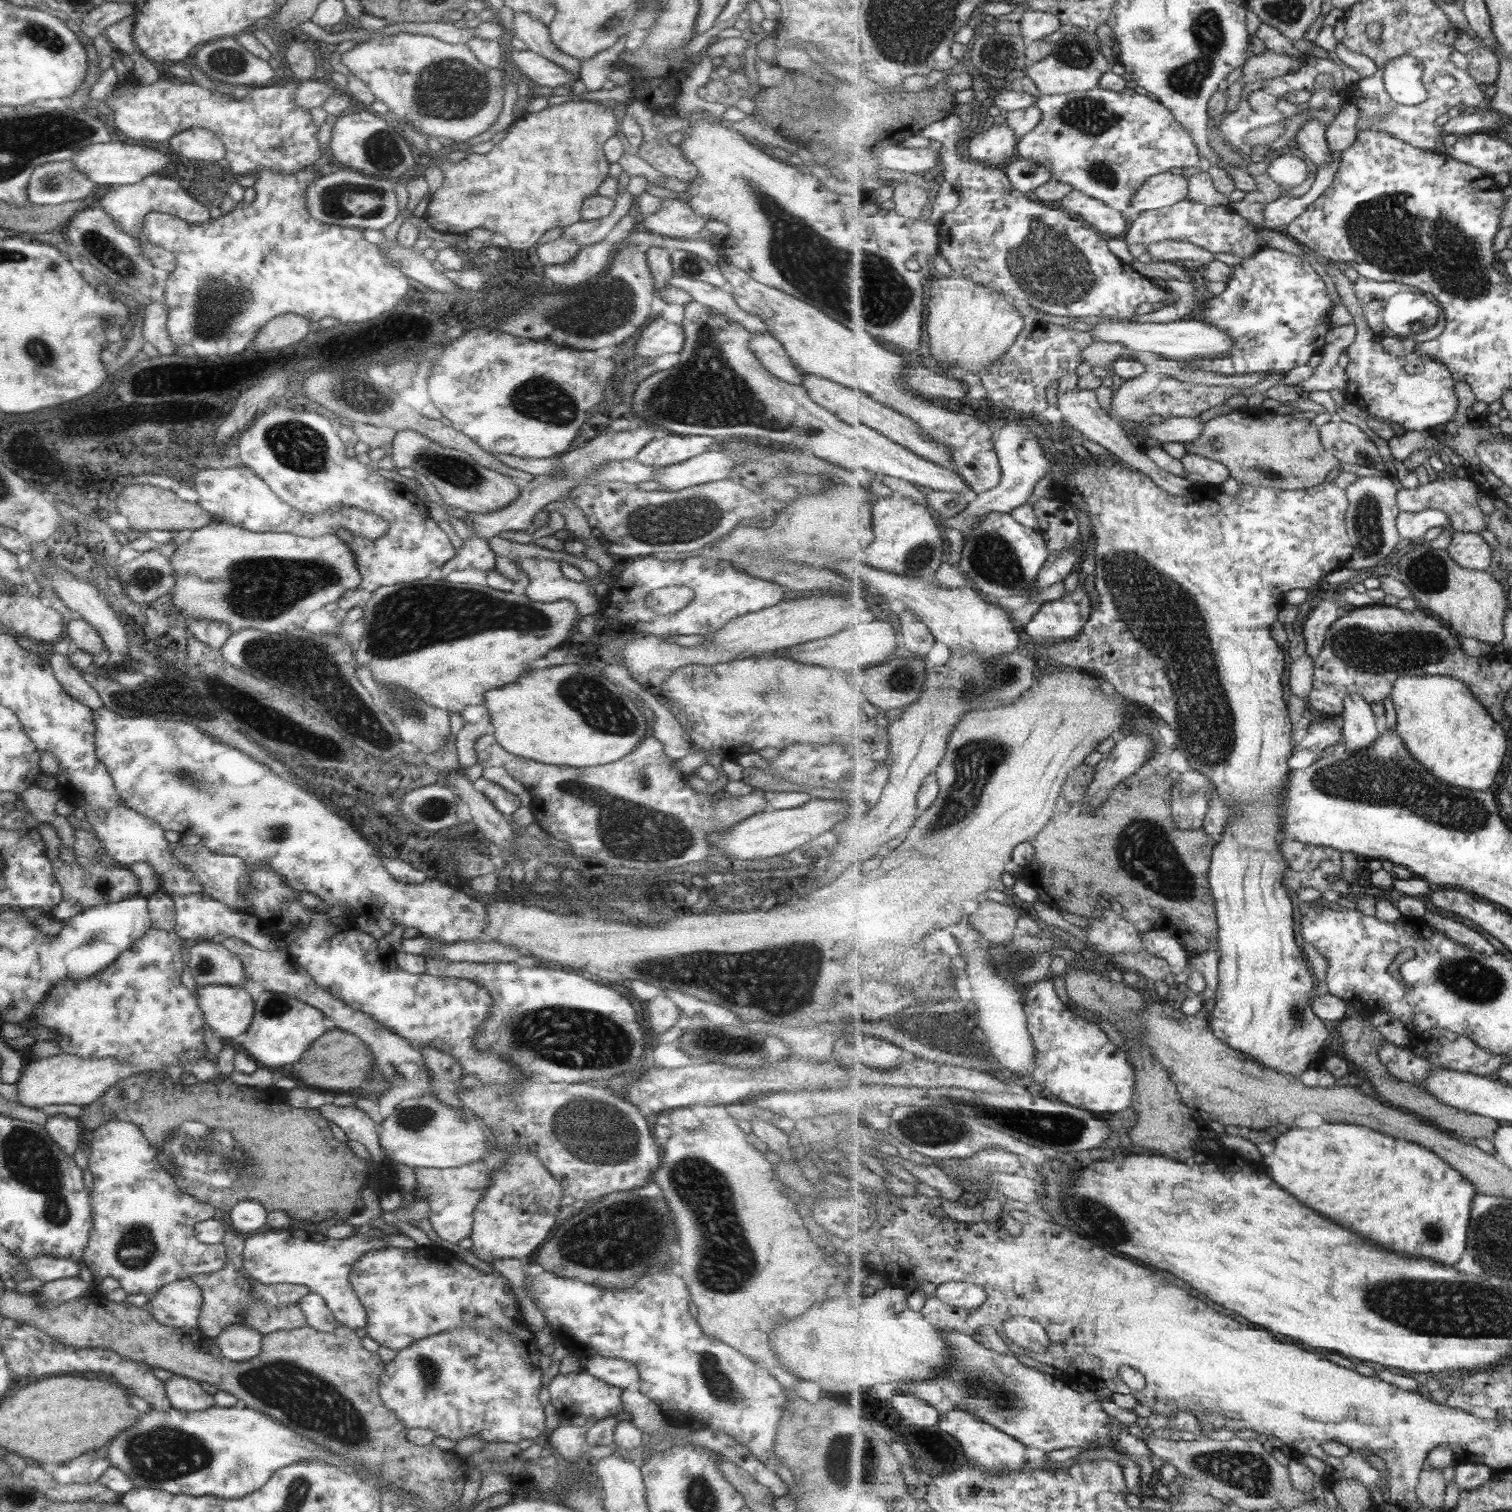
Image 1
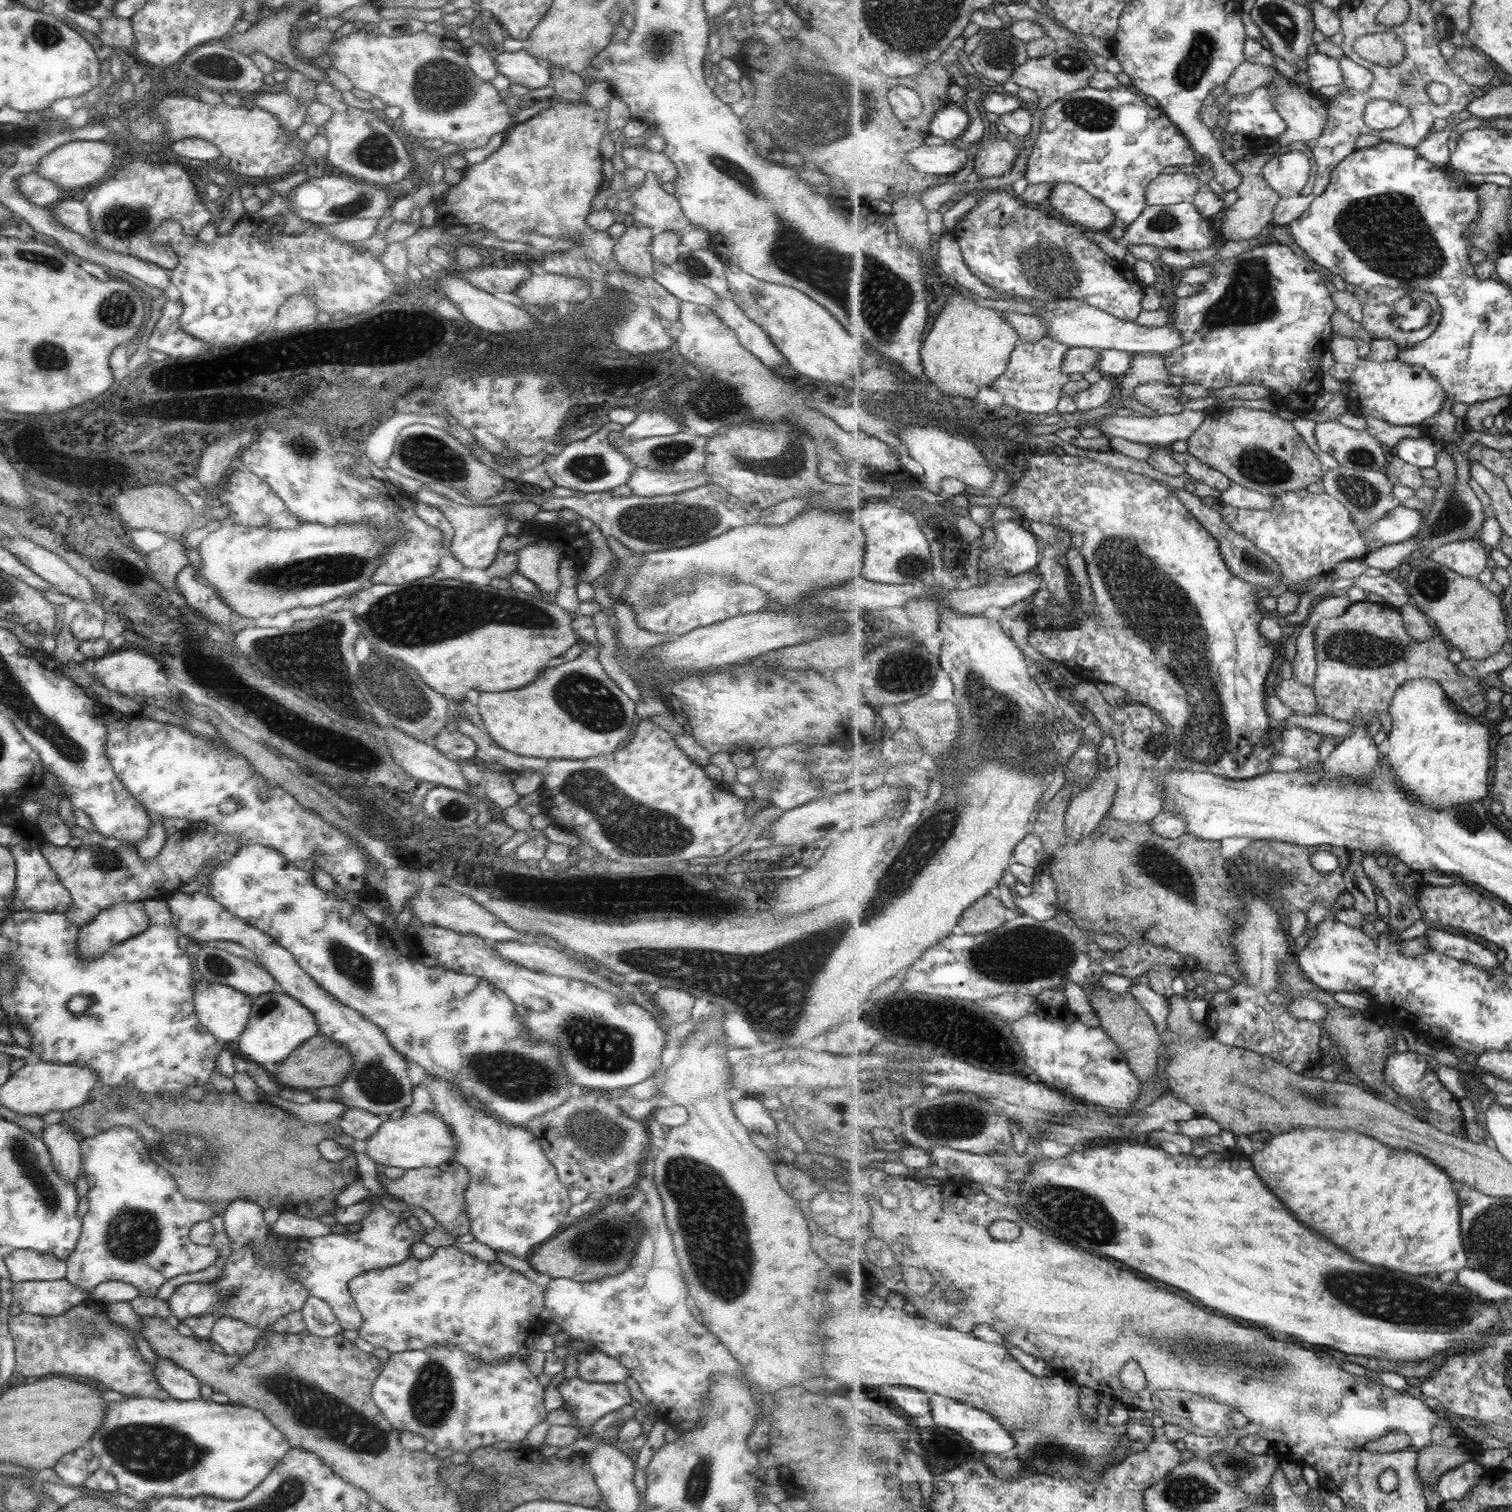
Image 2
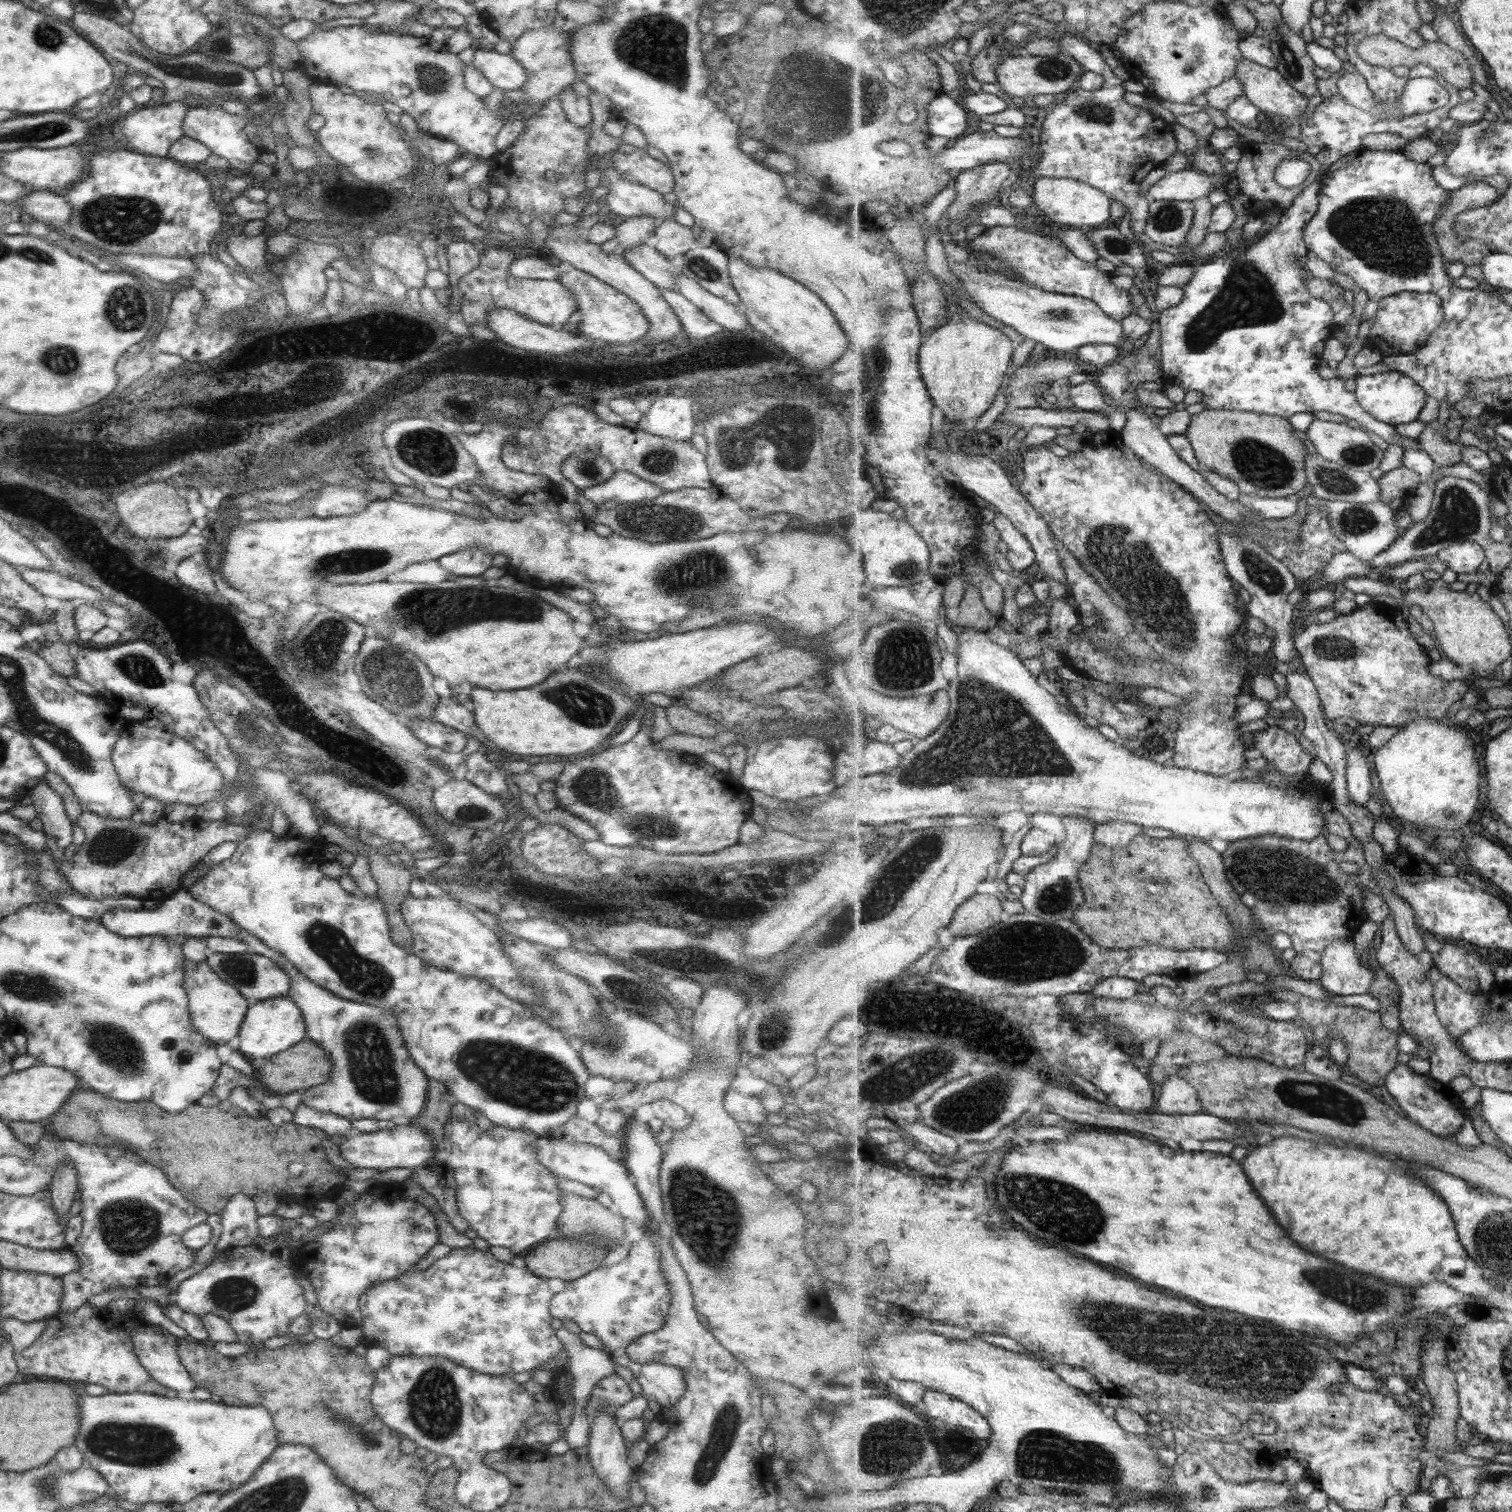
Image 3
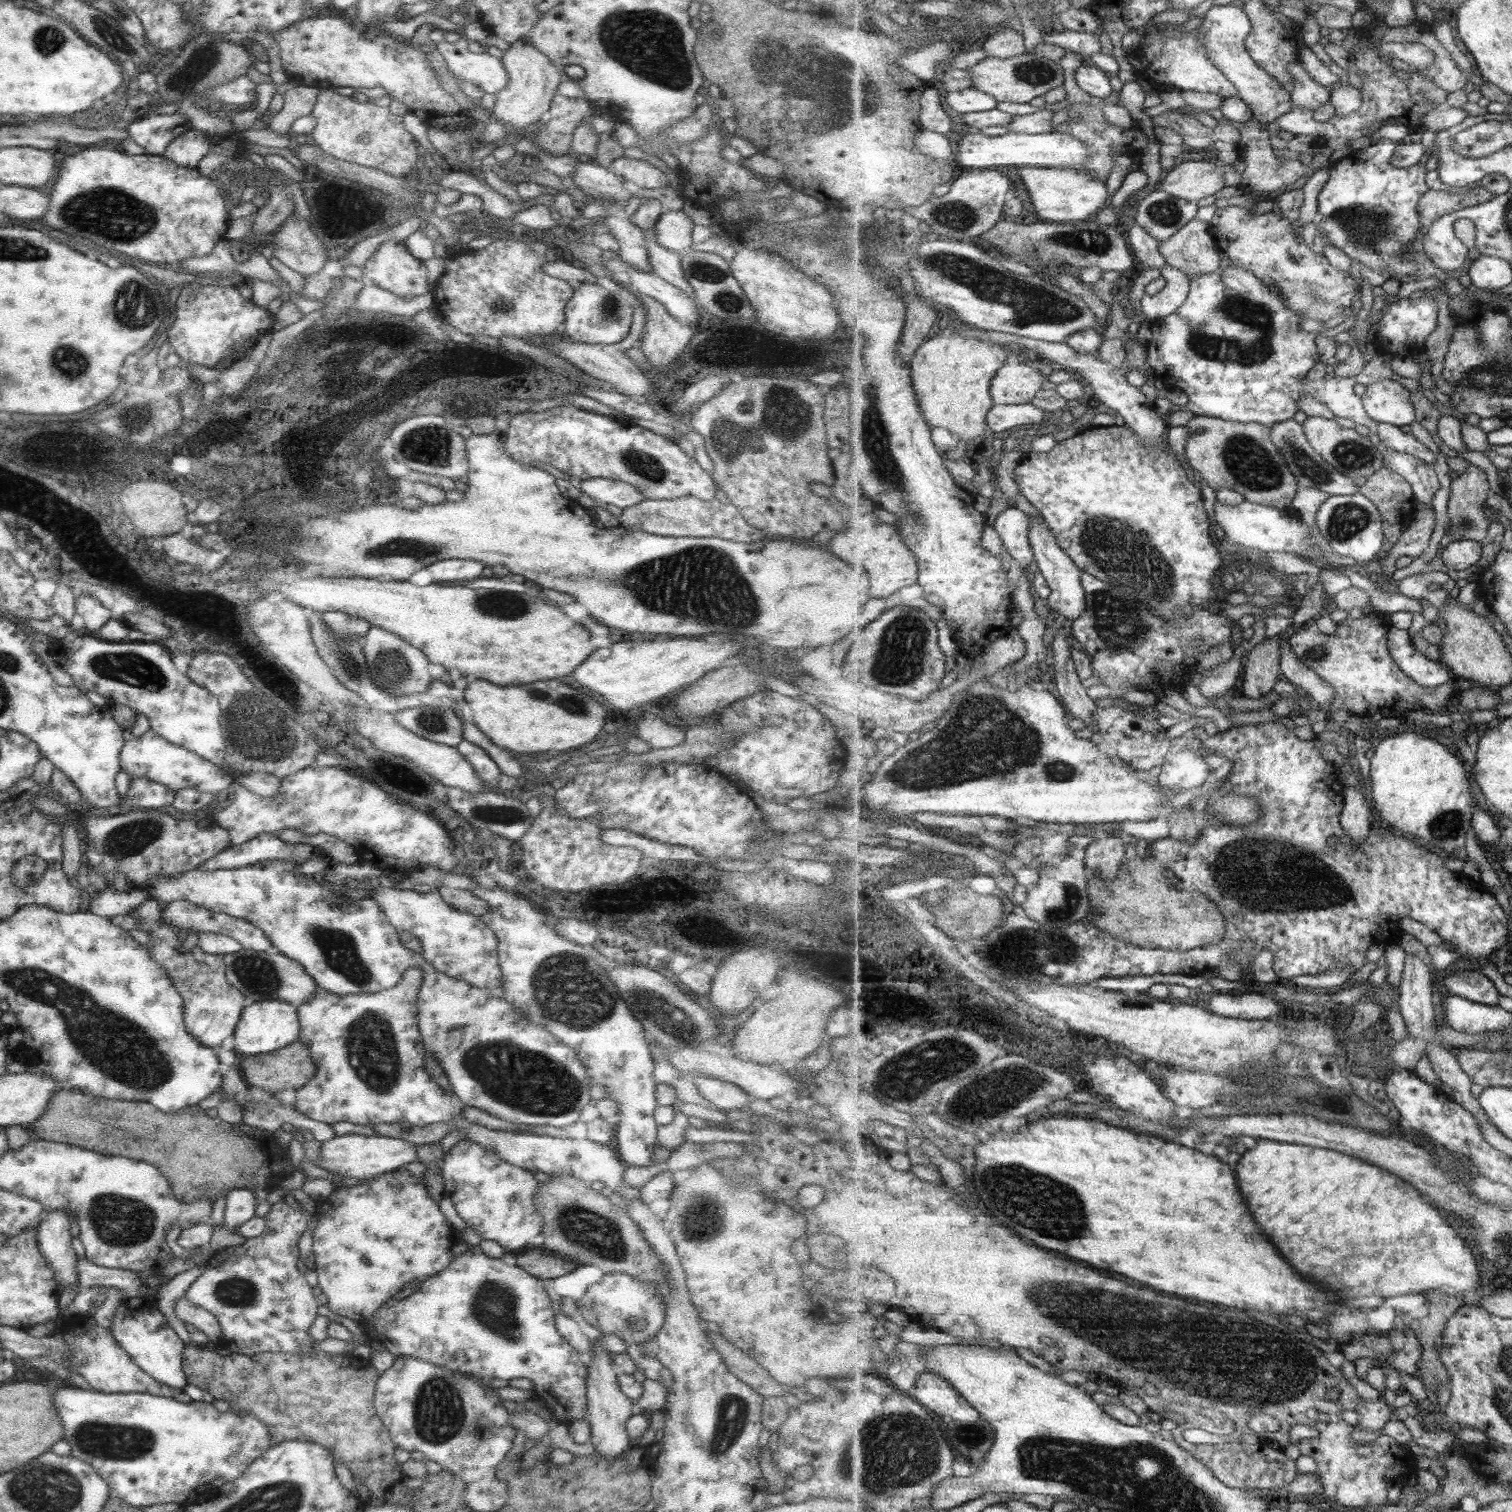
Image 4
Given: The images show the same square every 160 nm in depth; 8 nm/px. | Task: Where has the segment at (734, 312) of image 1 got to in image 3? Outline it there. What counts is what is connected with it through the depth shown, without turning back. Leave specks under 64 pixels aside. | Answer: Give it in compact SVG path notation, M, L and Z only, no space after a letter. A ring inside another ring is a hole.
M645 244L633 246L620 253L626 264L636 270L645 280L659 289L674 291L674 280L680 272L666 256Z

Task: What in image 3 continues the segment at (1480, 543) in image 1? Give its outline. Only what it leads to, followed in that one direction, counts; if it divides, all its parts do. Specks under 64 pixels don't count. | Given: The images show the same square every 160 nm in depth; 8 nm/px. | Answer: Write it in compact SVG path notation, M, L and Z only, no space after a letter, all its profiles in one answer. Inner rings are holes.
M1472 540L1455 542L1455 544L1448 546L1445 550L1438 552L1437 557L1447 568L1456 574L1473 574L1477 572L1477 568L1485 560L1488 560L1483 546Z

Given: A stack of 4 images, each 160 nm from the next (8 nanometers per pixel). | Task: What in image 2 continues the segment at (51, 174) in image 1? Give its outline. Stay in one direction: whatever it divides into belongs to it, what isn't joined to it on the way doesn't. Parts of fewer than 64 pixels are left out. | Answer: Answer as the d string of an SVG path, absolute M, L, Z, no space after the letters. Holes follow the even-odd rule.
M34 170L16 180L16 190L31 205L37 207L48 208L52 202L65 199L65 194L62 194L62 190L56 184L45 180Z

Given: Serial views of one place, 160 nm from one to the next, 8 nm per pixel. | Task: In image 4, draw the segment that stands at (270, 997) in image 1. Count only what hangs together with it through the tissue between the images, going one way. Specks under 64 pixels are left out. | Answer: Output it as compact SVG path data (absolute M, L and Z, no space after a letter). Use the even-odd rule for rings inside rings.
M271 999L245 1004L233 1031L234 1051L240 1058L271 1053L296 1041L298 1032L296 1008L289 1003Z

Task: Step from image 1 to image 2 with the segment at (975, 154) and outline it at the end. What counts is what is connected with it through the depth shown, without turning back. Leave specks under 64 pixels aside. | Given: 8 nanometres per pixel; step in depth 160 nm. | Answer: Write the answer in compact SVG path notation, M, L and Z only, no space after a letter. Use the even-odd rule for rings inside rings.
M1006 139L983 142L974 159L974 175L980 179L1002 177L1013 168L1018 153L1017 147Z

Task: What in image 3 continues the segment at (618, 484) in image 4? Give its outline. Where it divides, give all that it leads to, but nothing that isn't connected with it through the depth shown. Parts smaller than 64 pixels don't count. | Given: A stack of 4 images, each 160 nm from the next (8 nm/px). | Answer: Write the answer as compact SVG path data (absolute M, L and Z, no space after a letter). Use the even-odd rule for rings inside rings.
M614 471L607 480L581 490L583 498L595 506L609 500L614 500L617 505L649 501L661 493L659 486L623 471Z

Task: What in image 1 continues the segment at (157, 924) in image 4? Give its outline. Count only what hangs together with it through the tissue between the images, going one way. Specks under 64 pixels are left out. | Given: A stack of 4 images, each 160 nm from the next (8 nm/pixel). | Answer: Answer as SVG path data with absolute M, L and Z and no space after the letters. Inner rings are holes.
M207 985L196 990L204 1026L219 1039L238 1040L253 1016L253 1001L241 987Z

